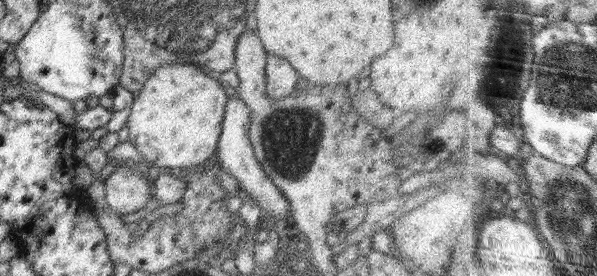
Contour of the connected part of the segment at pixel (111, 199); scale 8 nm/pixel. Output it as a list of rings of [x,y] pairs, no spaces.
[[[117,165],[104,180],[106,206],[116,214],[133,214],[153,198],[152,185],[146,175],[136,172],[130,165]]]

